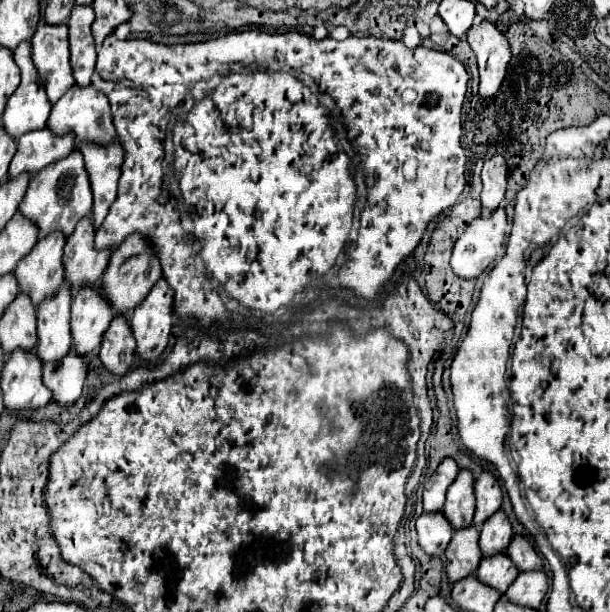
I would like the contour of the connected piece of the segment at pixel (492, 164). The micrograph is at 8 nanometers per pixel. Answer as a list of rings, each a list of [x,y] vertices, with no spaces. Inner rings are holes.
[[[501,155],[487,159],[483,165],[483,171],[481,171],[481,179],[483,179],[483,191],[481,191],[483,211],[491,213],[499,207],[501,199],[505,197],[505,189],[507,189],[507,163],[505,163],[505,159]]]

